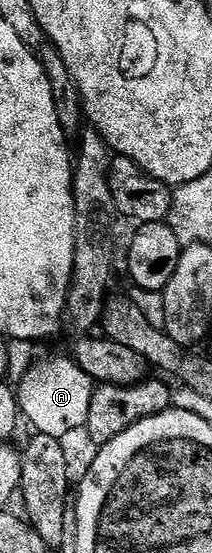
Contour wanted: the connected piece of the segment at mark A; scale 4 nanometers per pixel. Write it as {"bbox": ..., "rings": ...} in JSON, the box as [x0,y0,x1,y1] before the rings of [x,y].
{"bbox":[17,357,95,440],"rings":[[[55,357],[35,364],[23,377],[20,387],[17,387],[18,407],[22,416],[35,427],[38,434],[52,436],[60,440],[66,433],[86,426],[89,415],[89,405],[91,403],[95,382],[80,368],[78,362],[72,358]]]}

